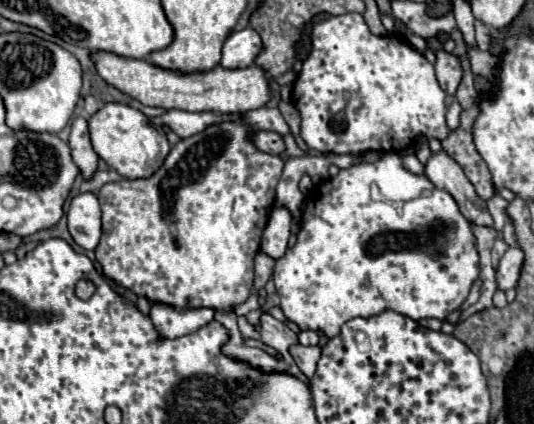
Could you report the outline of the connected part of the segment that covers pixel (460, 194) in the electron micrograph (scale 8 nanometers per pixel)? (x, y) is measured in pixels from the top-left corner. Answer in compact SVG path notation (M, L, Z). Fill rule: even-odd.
M438 151L438 153L430 155L430 159L424 167L424 175L438 189L442 189L454 197L462 215L468 221L472 221L474 225L486 225L486 227L492 225L492 217L486 211L486 203L476 195L472 183L466 179L460 165L446 151Z

